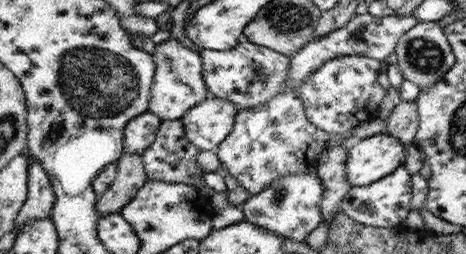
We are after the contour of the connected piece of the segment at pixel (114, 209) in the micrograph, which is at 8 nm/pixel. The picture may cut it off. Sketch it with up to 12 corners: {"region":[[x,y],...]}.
{"region":[[126,153],[99,201],[121,213],[150,180],[143,155]]}

